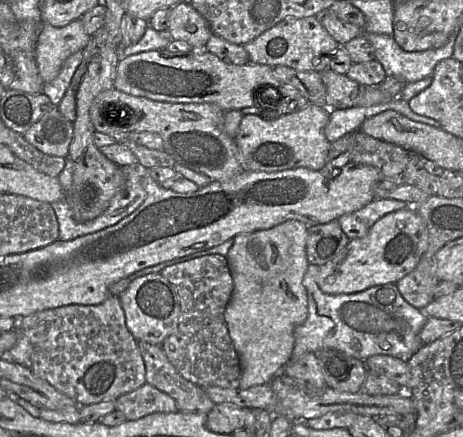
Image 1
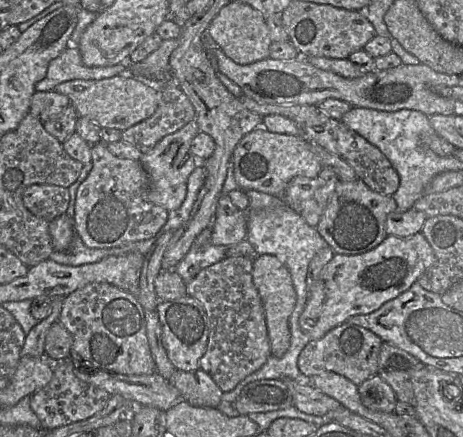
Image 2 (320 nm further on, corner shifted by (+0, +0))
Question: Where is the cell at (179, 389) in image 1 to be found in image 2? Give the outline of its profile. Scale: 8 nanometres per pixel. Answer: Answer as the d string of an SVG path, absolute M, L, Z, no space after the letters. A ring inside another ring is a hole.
M177 370L168 379L183 396L184 402L194 407L217 409L223 392L203 370Z

